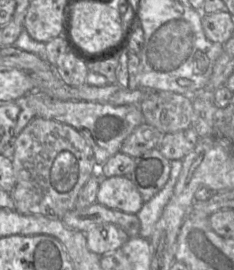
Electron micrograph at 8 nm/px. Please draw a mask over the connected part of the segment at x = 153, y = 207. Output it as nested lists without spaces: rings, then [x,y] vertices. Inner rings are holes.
[[[179,159],[172,160],[170,168],[170,176],[164,187],[149,201],[145,202],[136,214],[140,220],[140,233],[139,236],[149,239],[155,224],[159,220],[165,206],[170,200],[177,179],[182,170],[183,161]]]

